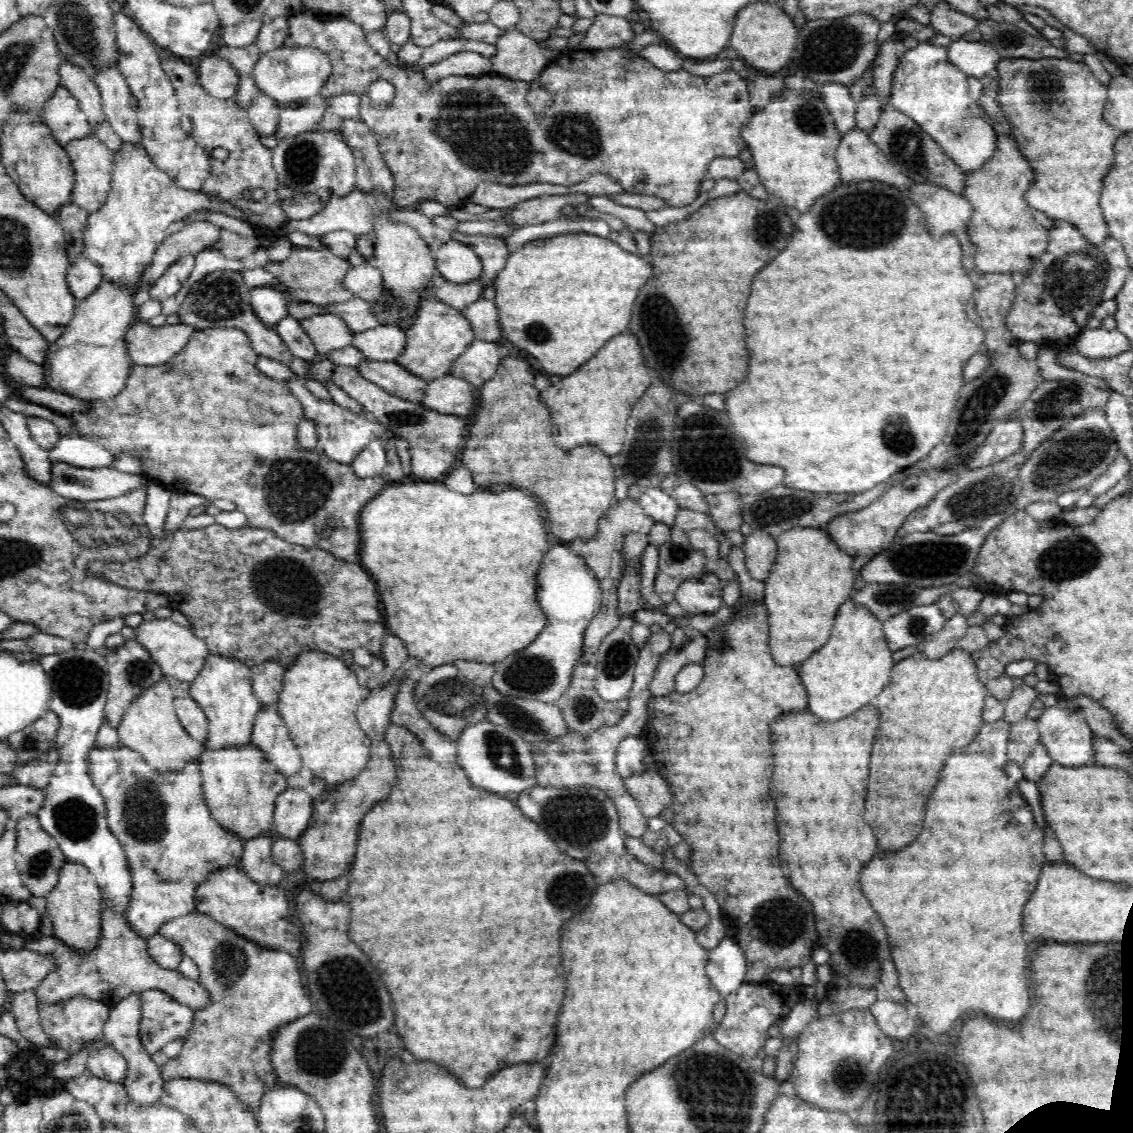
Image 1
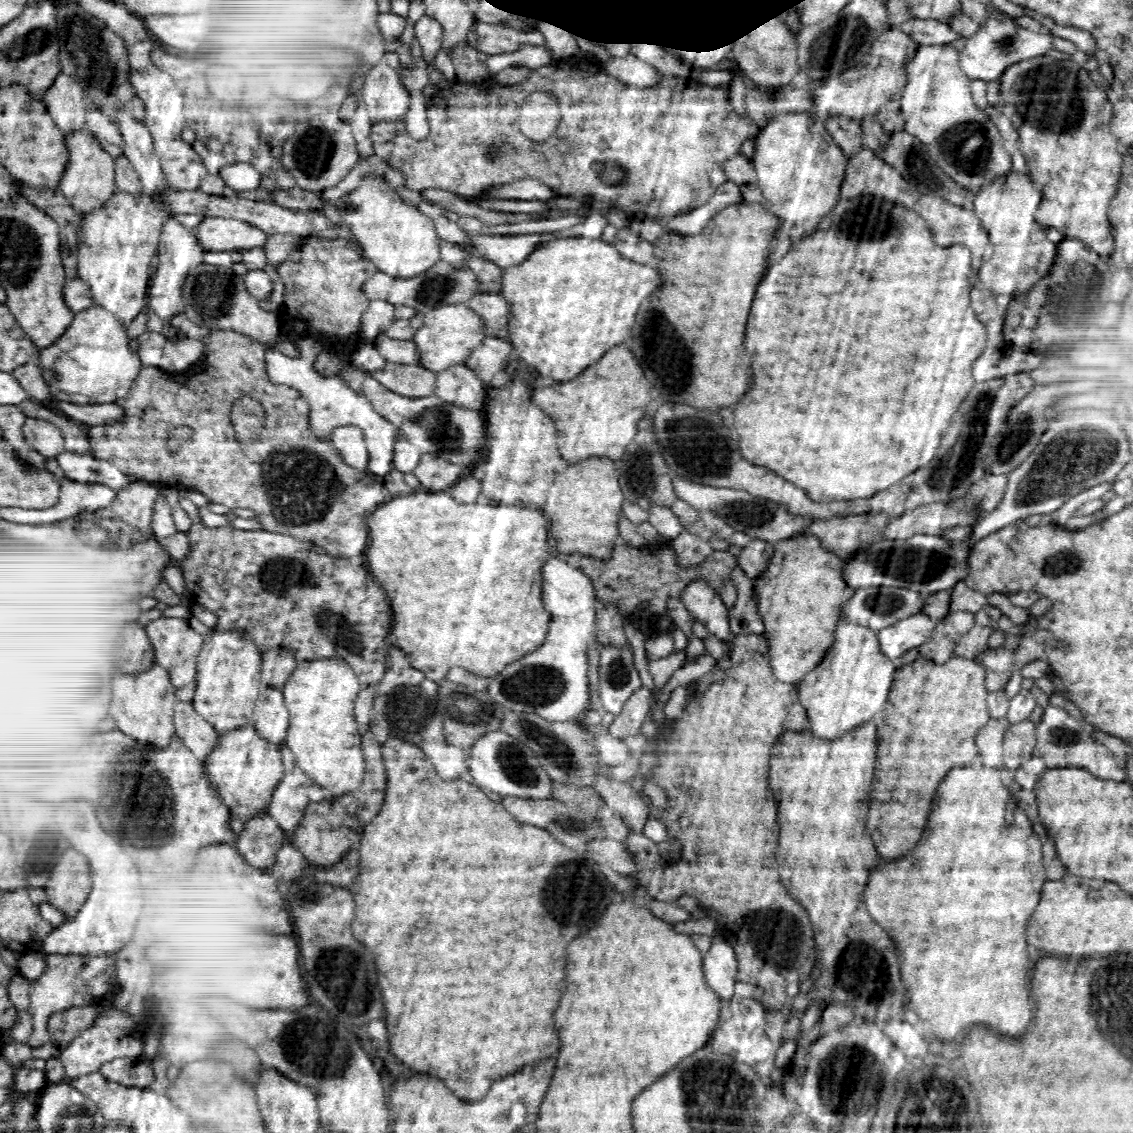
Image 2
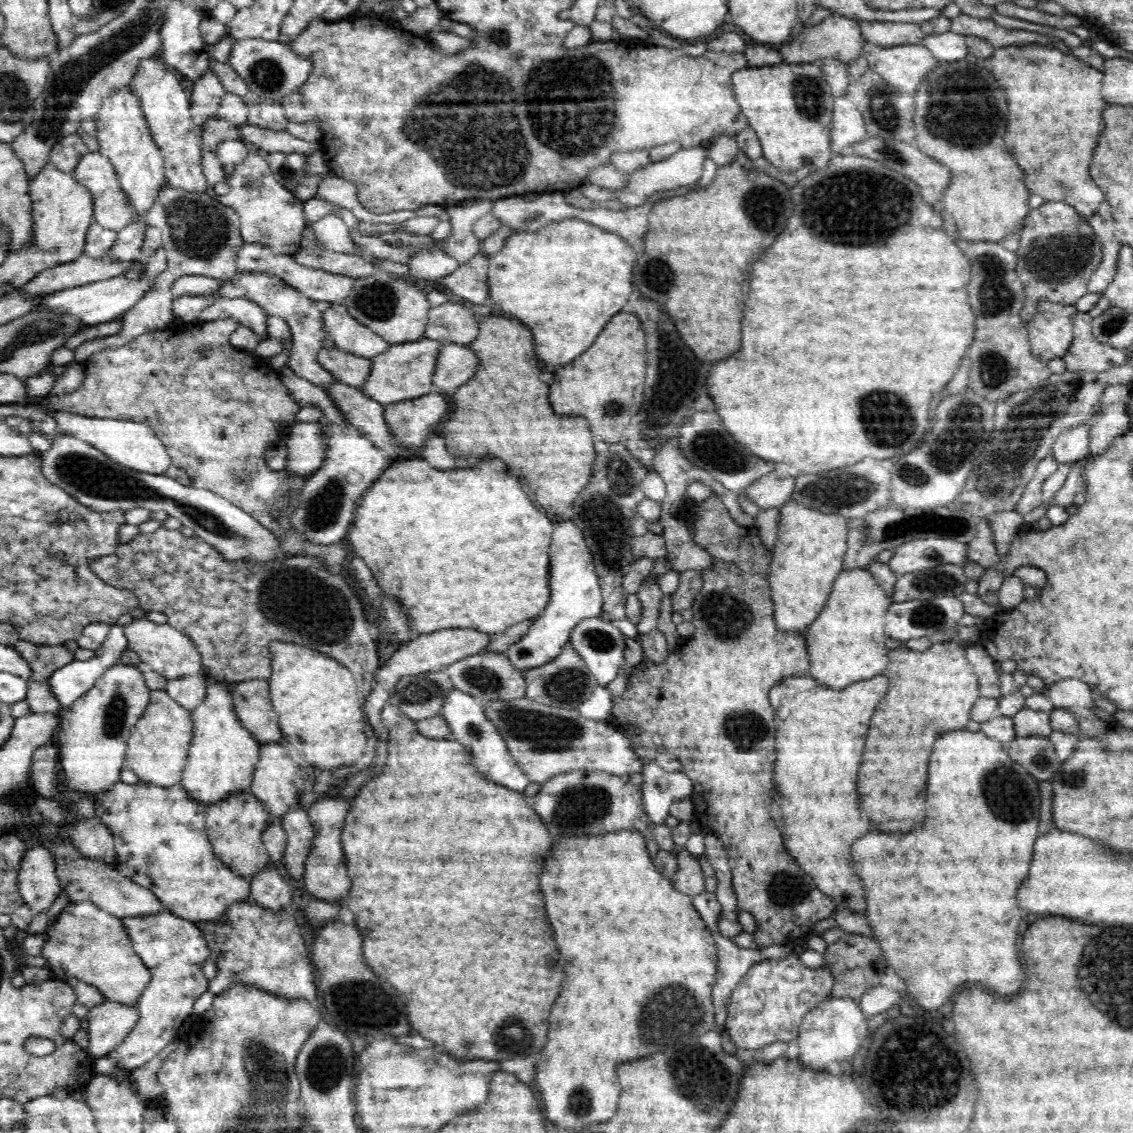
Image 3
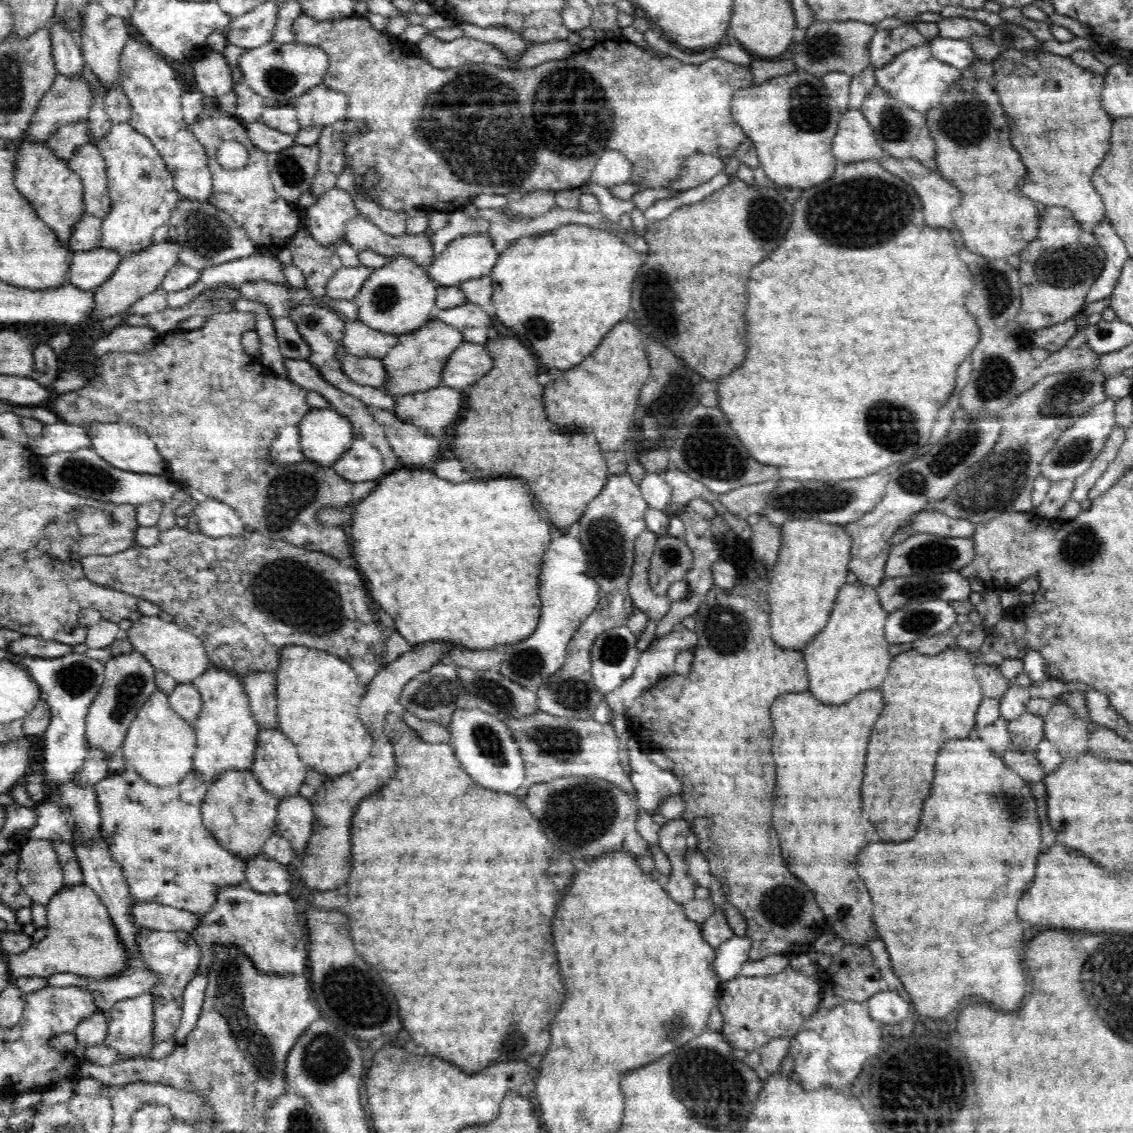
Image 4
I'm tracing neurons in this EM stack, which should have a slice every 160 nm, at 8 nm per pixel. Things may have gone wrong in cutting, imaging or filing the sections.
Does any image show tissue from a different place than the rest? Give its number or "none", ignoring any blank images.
none

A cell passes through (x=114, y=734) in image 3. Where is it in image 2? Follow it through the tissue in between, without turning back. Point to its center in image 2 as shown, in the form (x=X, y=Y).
(x=132, y=653)

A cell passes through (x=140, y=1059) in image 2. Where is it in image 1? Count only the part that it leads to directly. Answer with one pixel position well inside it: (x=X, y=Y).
(x=108, y=1063)

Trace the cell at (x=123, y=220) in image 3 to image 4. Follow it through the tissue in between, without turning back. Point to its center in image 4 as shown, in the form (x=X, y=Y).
(x=88, y=163)

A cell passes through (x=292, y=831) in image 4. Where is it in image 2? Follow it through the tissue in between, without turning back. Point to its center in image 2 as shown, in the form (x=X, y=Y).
(x=290, y=802)

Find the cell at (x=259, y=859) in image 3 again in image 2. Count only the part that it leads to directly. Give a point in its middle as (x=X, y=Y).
(x=247, y=770)

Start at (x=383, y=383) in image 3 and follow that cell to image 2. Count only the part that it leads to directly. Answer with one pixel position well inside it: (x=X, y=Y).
(x=450, y=333)

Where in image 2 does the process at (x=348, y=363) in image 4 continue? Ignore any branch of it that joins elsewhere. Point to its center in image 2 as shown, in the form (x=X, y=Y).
(x=409, y=381)

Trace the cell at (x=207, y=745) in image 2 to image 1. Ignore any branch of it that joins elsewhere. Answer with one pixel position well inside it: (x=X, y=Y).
(x=192, y=716)

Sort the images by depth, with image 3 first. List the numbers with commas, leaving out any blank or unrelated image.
3, 4, 1, 2

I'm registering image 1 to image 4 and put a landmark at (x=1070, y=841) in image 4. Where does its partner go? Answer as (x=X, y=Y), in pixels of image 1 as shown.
(x=1070, y=841)

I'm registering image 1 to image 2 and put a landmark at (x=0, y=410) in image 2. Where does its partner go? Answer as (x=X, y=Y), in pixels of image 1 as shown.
(x=0, y=410)

